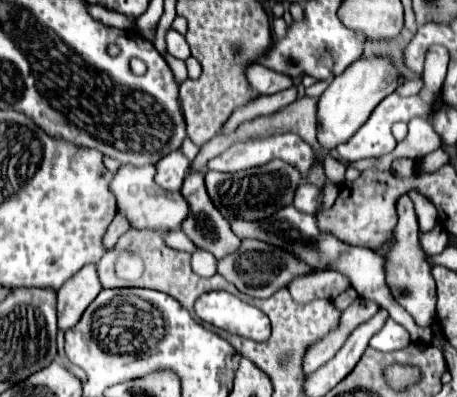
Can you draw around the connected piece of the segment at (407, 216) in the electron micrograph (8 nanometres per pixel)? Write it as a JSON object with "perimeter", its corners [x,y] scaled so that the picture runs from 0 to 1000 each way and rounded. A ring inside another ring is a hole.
{"perimeter":[[[880,494],[871,509],[871,564],[858,594],[858,615],[845,640],[845,715],[862,746],[862,756],[906,801],[915,821],[941,821],[954,806],[954,720],[945,700],[945,670],[937,645],[919,620],[919,584],[915,584],[915,549],[893,494]]]}

